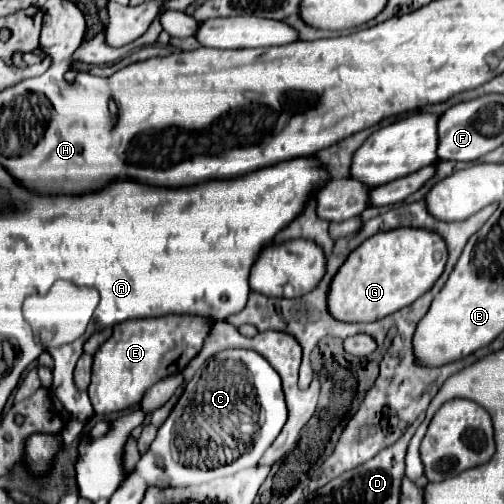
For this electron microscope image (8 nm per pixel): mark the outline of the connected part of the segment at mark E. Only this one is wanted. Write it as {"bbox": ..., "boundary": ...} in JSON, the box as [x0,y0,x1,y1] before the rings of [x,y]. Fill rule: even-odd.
{"bbox":[89,317,211,413],"boundary":[[[161,317],[161,319],[143,319],[143,321],[123,321],[123,325],[115,325],[111,339],[107,339],[93,357],[89,399],[93,403],[95,413],[113,413],[127,409],[139,403],[143,393],[161,377],[183,371],[185,365],[201,351],[203,337],[207,337],[209,329],[211,325],[207,325],[207,321],[199,321],[199,317]]]}

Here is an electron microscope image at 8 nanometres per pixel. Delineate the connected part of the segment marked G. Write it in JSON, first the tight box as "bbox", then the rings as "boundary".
{"bbox":[329,227,447,321],"boundary":[[[399,227],[377,233],[363,241],[333,277],[329,291],[329,309],[341,321],[379,321],[403,307],[409,307],[427,293],[441,277],[447,263],[445,239],[419,227]]]}

